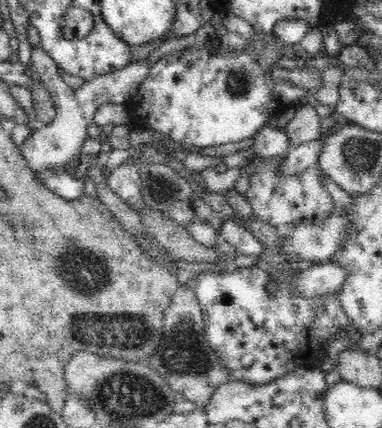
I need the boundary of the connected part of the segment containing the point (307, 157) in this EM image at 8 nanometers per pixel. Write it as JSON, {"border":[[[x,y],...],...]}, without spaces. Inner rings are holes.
{"border":[[[313,140],[289,150],[279,167],[279,176],[298,176],[309,168],[315,168],[321,154],[322,140]]]}

